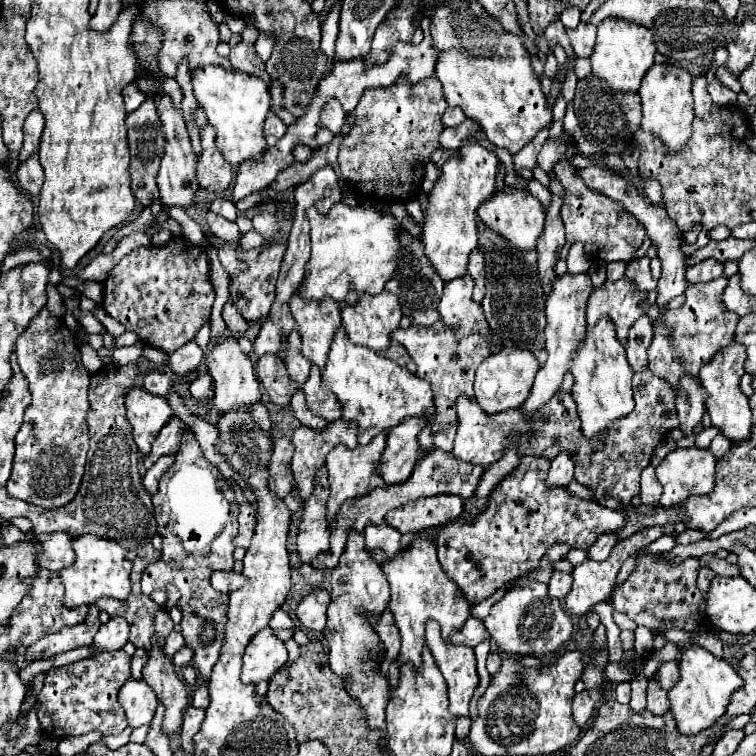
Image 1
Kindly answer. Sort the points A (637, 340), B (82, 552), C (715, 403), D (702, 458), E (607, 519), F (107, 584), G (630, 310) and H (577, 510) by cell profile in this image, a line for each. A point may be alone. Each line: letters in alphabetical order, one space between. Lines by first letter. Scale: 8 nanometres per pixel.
A
B F
C
D
E H
G

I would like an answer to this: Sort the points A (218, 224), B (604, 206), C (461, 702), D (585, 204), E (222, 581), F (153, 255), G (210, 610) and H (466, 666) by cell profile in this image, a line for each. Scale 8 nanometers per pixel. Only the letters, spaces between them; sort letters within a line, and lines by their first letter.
A
B D
C H
E
F
G

